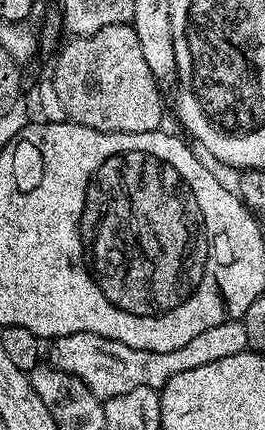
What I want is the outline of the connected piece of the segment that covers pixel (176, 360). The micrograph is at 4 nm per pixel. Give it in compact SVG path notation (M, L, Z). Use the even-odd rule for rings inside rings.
M231 319L219 322L219 326L211 326L211 330L203 330L203 334L191 338L187 346L166 352L135 350L131 346L123 346L123 342L90 332L58 336L52 344L52 363L68 376L79 378L95 395L102 398L127 394L140 388L159 390L171 382L175 374L183 374L183 370L195 370L195 366L207 366L211 362L219 362L219 358L231 358L231 354L239 354L249 348L244 323Z

